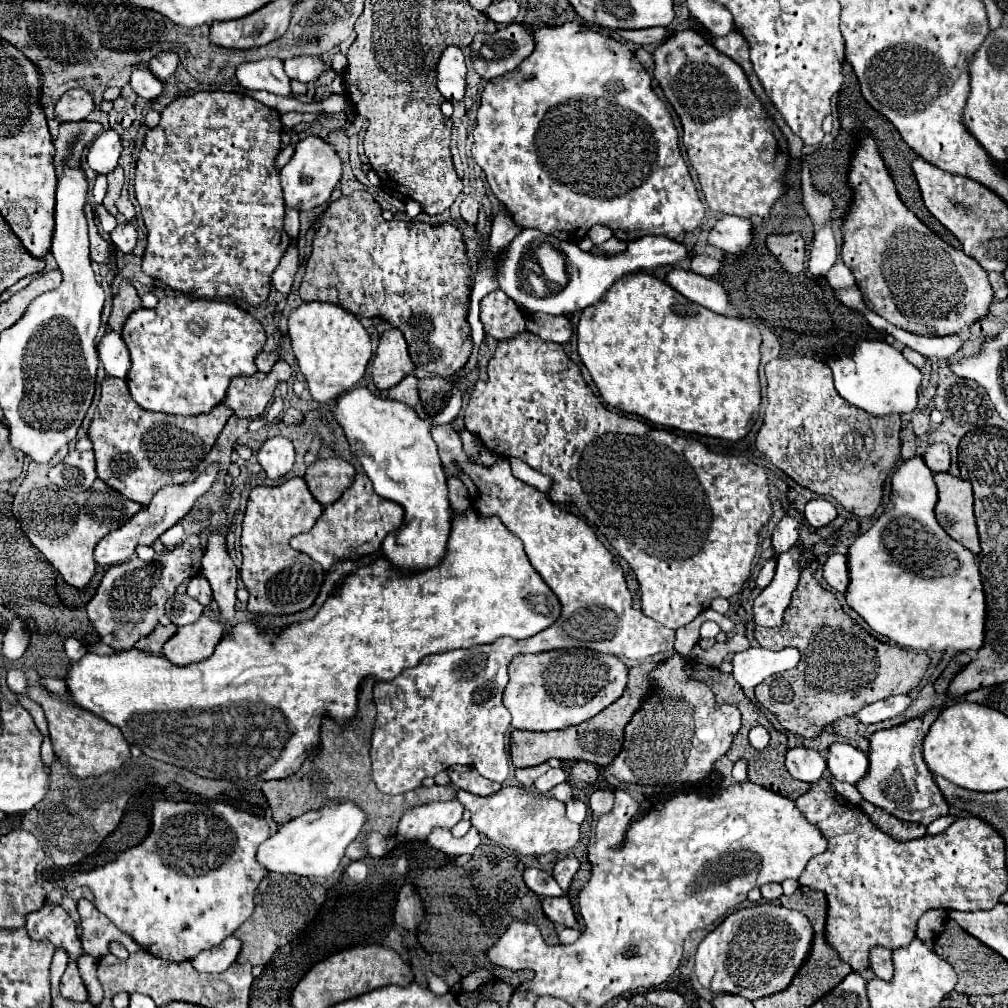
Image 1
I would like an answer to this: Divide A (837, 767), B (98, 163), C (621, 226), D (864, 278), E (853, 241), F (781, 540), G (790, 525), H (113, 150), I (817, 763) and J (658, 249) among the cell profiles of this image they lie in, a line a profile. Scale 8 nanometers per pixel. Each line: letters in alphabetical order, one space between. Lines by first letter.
A
B H
C
D E
F G
I
J

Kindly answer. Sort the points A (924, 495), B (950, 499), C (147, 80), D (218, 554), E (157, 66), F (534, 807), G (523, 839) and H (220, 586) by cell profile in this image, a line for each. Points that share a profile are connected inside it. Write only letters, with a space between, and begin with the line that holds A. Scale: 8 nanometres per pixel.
A
B
C
D H
E
F G

